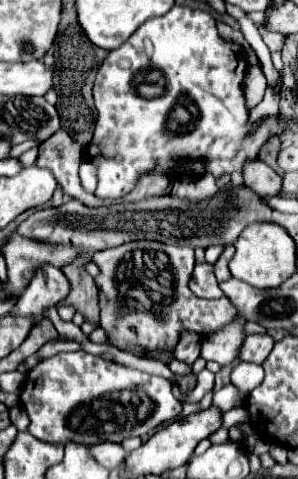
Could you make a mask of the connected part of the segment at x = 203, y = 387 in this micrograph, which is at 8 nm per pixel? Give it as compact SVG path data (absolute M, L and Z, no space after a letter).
M204 368L197 375L197 383L194 390L186 397L186 401L190 403L199 402L203 396L211 392L214 388L215 375L211 371Z

